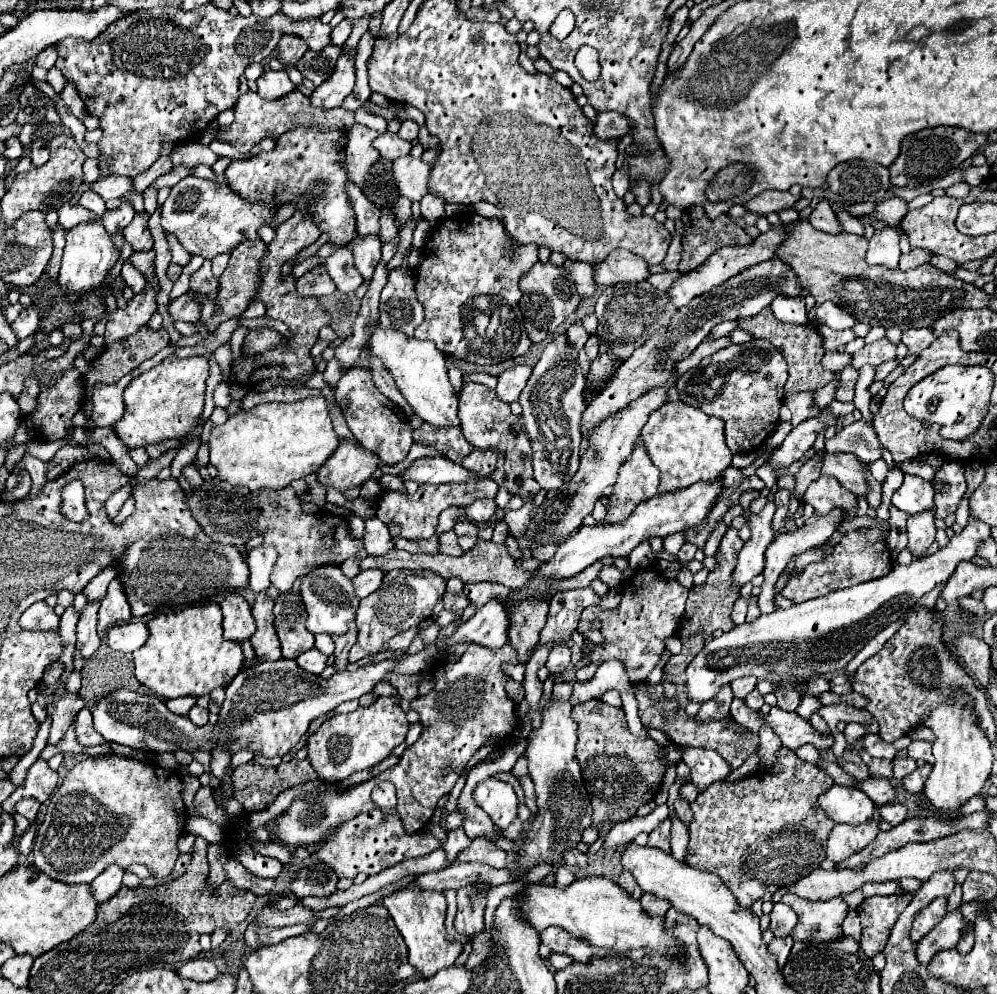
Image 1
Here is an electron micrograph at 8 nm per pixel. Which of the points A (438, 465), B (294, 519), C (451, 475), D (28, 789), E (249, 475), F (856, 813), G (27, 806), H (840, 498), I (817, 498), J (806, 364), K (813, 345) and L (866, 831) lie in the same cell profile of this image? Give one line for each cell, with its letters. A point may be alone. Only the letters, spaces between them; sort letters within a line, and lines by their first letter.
A C
B
D
E
F
G
H I
J K
L

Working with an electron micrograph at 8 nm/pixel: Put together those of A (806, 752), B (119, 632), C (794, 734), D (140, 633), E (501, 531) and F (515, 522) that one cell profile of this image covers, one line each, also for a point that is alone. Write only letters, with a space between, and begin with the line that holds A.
A
B D
C
E
F

